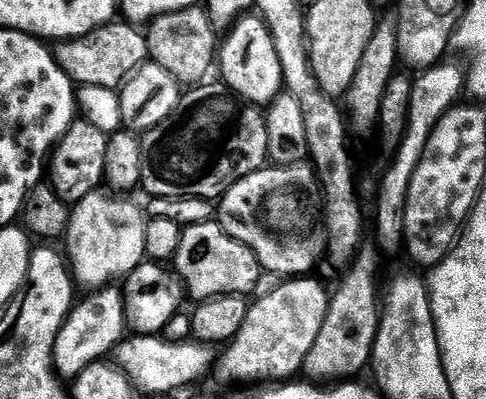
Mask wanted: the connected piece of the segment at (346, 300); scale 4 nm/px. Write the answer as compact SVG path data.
M366 249L356 256L346 270L347 278L328 300L325 323L321 323L321 335L317 335L317 343L309 347L309 355L301 370L308 382L343 383L358 378L355 376L371 365L371 354L375 352L379 330L381 297L375 294L375 272L379 269L376 250Z

